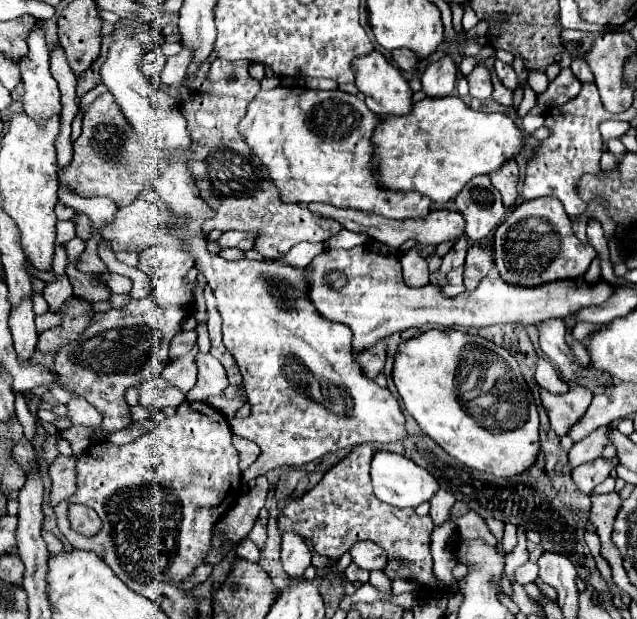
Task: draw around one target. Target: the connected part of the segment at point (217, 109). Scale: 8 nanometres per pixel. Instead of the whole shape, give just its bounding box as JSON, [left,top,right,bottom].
[180,58,342,258]

